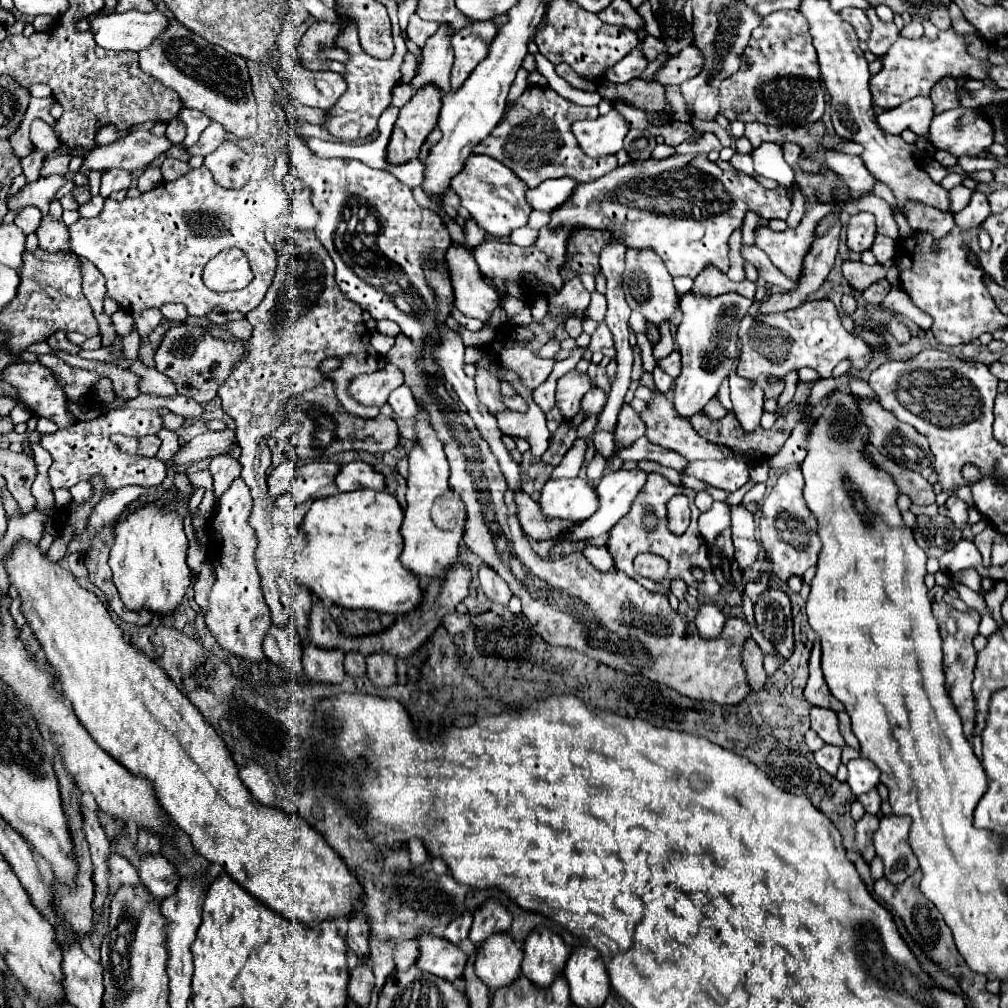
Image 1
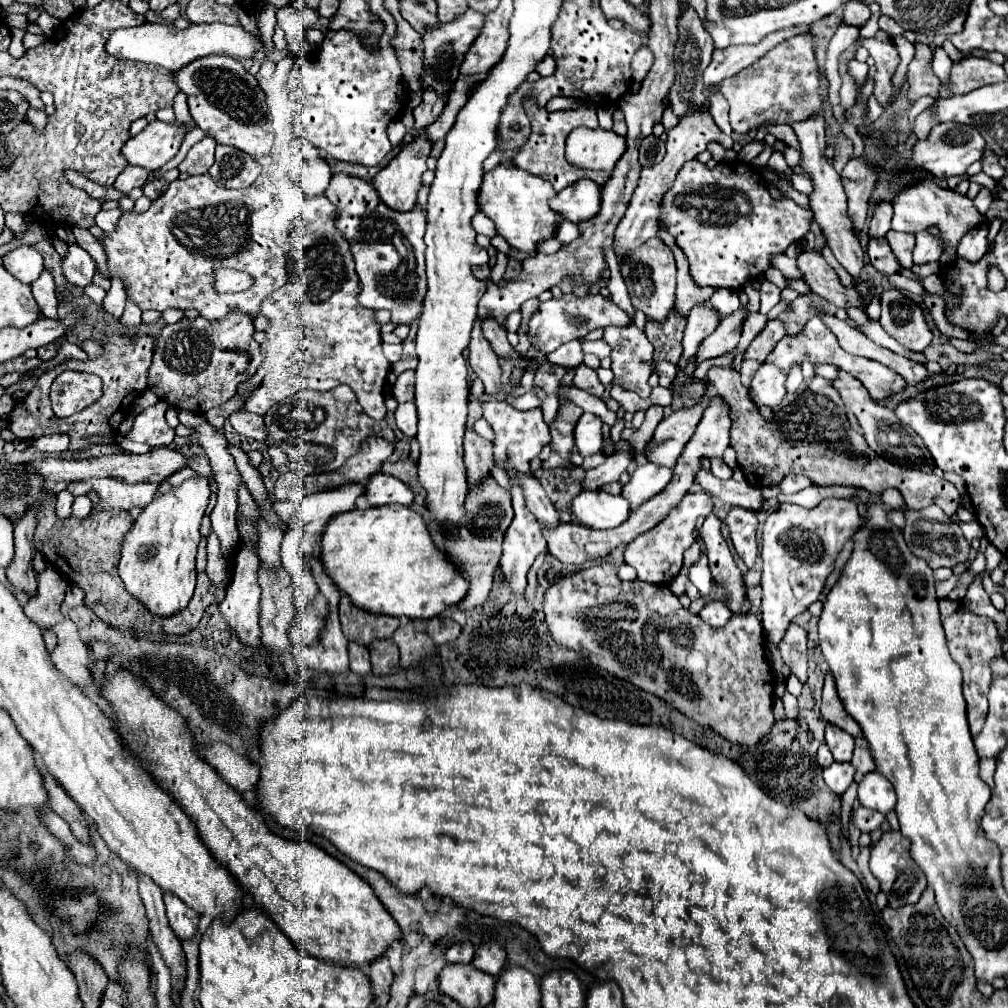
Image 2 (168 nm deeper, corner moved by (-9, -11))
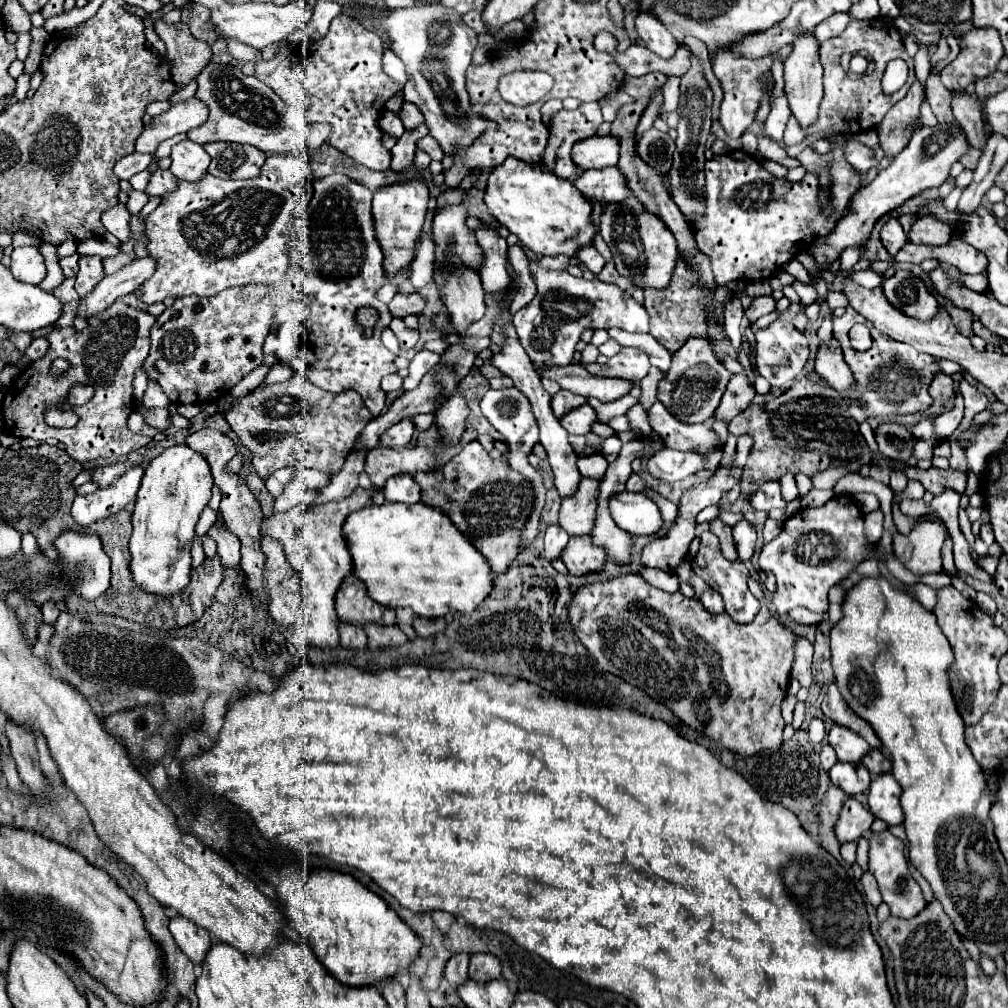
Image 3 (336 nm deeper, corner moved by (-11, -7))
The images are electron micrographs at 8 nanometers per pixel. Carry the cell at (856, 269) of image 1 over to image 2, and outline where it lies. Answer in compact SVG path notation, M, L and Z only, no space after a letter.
M818 112L816 116L808 116L806 120L792 124L798 144L800 144L800 168L804 174L810 176L814 190L810 194L810 208L814 212L814 222L820 226L822 234L828 240L837 261L850 272L852 276L858 274L864 266L864 251L862 250L858 236L852 230L852 220L848 216L848 204L846 204L846 192L842 188L840 174L834 170L834 166L826 160L824 148L826 148L826 128L824 128L824 112Z

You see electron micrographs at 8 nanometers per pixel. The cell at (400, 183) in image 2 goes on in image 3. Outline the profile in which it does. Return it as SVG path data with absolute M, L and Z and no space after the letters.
M424 178L402 180L390 186L382 186L374 192L372 216L376 226L376 238L384 252L384 268L388 280L404 278L402 268L408 266L410 260L414 258L414 246L428 210L428 198L430 198L430 190L428 190L428 180Z

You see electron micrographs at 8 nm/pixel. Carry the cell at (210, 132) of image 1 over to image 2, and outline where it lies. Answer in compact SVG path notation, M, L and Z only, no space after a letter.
M206 136L206 140L200 140L188 150L186 158L178 164L178 170L190 176L206 174L210 164L214 164L214 148L216 148L216 142L210 136Z

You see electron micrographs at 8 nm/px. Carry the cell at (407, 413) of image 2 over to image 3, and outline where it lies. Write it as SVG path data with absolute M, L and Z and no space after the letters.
M404 418L404 420L400 420L398 424L394 424L388 432L384 432L380 446L390 446L390 448L394 448L394 446L400 446L400 444L410 444L414 432L416 432L414 420L412 420L412 418Z

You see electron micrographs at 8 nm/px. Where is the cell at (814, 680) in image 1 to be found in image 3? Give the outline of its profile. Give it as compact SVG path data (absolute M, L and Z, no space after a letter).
M832 682L830 688L828 688L828 694L826 694L824 702L822 702L822 712L824 712L824 716L830 718L834 724L840 724L840 726L846 726L846 728L858 732L872 748L882 748L882 744L880 744L876 732L872 730L872 726L870 726L866 720L862 720L860 716L856 716L856 714L848 708L848 704L844 702L844 698L842 698L840 692L838 692L836 682Z

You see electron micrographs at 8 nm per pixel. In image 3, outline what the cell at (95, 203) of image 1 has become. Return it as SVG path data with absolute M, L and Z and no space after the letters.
M116 204L112 208L108 208L102 214L102 224L104 228L114 234L120 242L126 242L130 238L130 228L128 228L128 220L130 220L130 212L124 204Z

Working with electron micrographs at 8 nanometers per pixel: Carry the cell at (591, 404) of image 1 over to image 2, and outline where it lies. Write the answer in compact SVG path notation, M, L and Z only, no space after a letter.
M584 412L574 428L574 442L580 448L580 454L592 456L602 448L602 420L590 412Z

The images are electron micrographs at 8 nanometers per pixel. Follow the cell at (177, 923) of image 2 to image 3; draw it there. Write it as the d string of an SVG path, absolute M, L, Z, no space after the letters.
M176 914L170 920L170 932L172 932L178 948L182 952L186 952L186 956L198 966L204 960L204 956L212 944L210 934L180 914Z

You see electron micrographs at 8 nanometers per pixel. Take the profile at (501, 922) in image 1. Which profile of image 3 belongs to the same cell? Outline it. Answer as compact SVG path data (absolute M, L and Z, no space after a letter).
M472 954L468 976L478 982L502 978L502 962L494 954Z

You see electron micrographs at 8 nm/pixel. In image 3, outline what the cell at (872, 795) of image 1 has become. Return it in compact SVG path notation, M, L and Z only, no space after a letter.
M848 798L844 802L844 808L840 812L834 830L840 844L844 844L850 840L858 840L866 830L870 830L872 822L874 822L874 814L868 808L864 808L858 800Z

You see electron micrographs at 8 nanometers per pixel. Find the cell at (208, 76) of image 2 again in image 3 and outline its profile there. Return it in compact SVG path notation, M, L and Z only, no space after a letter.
M210 62L198 74L196 82L198 82L196 98L208 106L210 116L204 124L188 132L190 140L198 144L208 144L208 142L252 144L266 154L284 154L284 152L294 150L288 136L284 136L284 130L280 130L276 124L278 122L276 100L280 98L272 92L272 88L268 88L256 76L242 74L242 70L236 68L234 64Z

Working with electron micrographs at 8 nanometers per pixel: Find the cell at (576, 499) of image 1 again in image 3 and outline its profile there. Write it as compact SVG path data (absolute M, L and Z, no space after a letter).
M618 492L608 500L610 516L618 528L630 534L656 534L662 526L658 506L640 492Z

